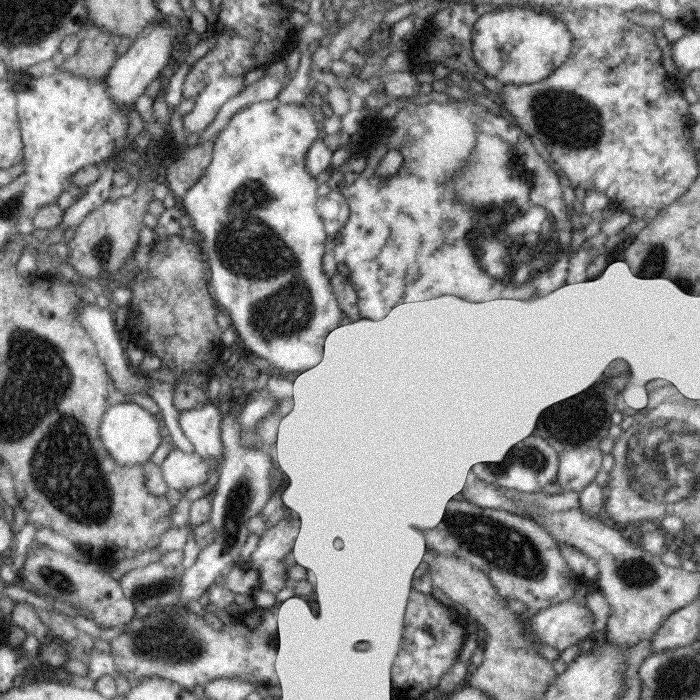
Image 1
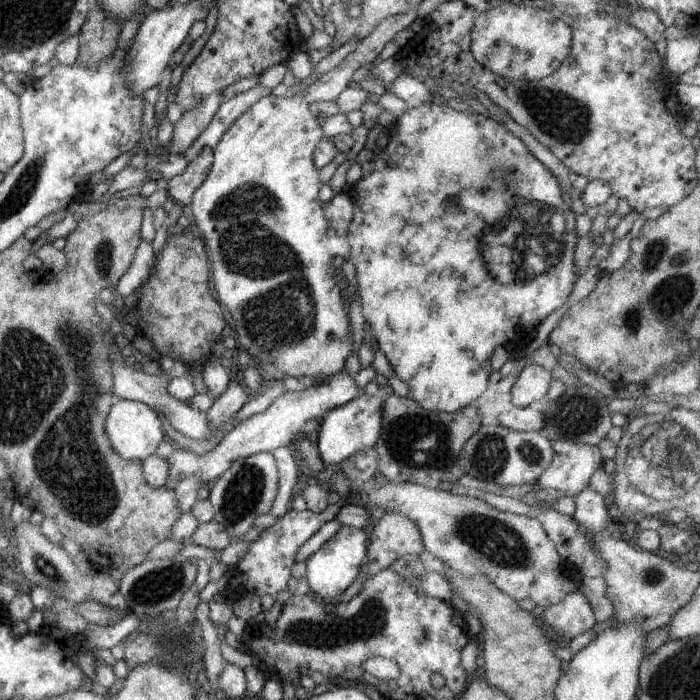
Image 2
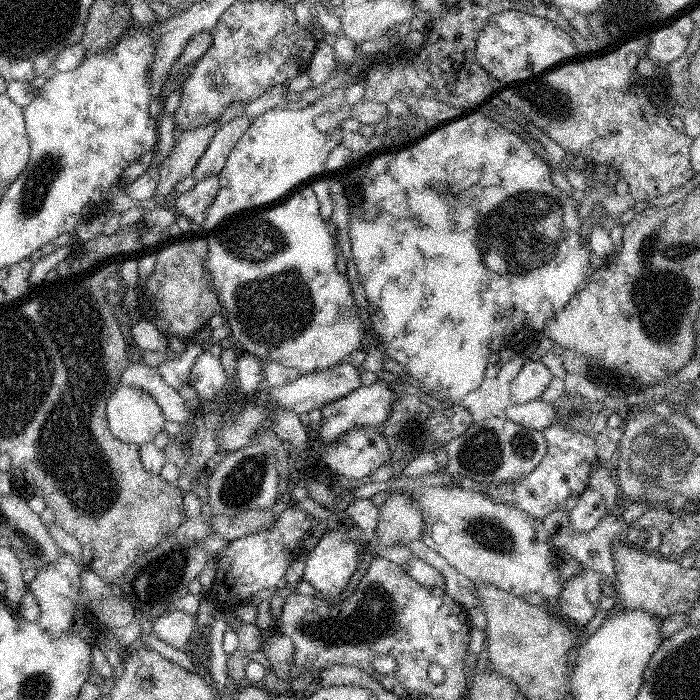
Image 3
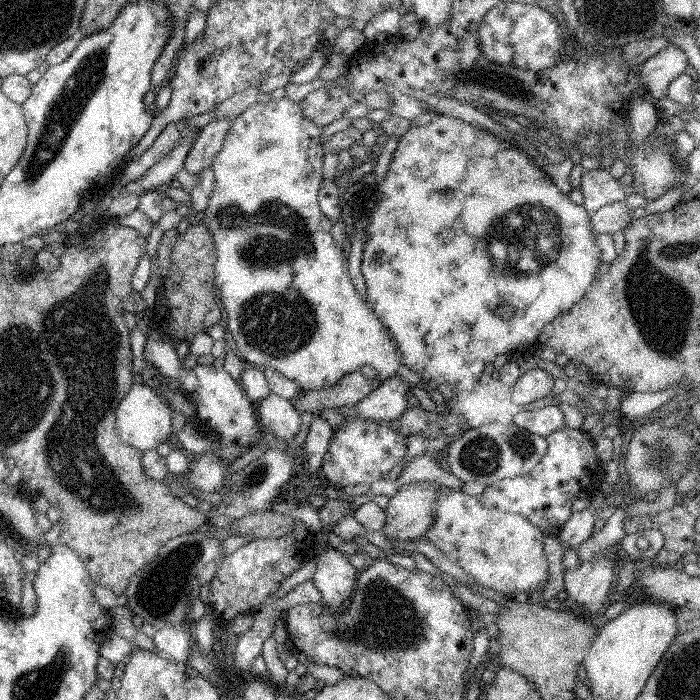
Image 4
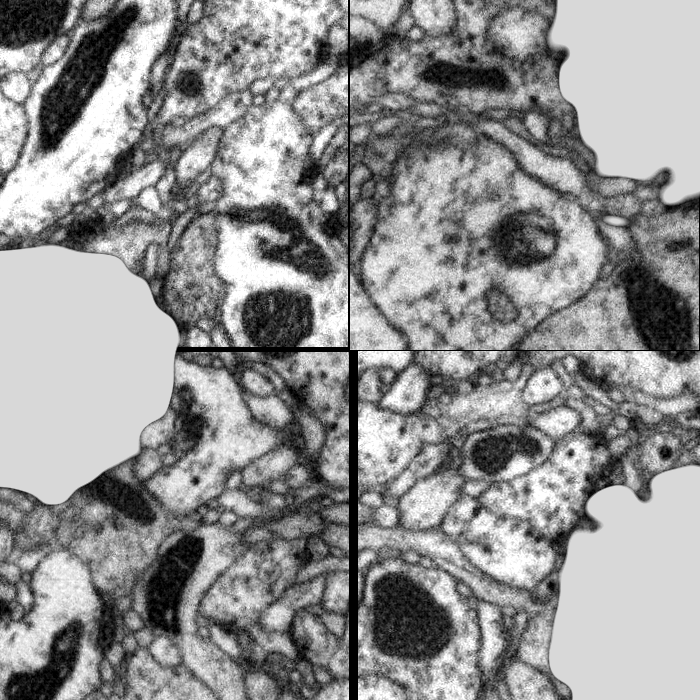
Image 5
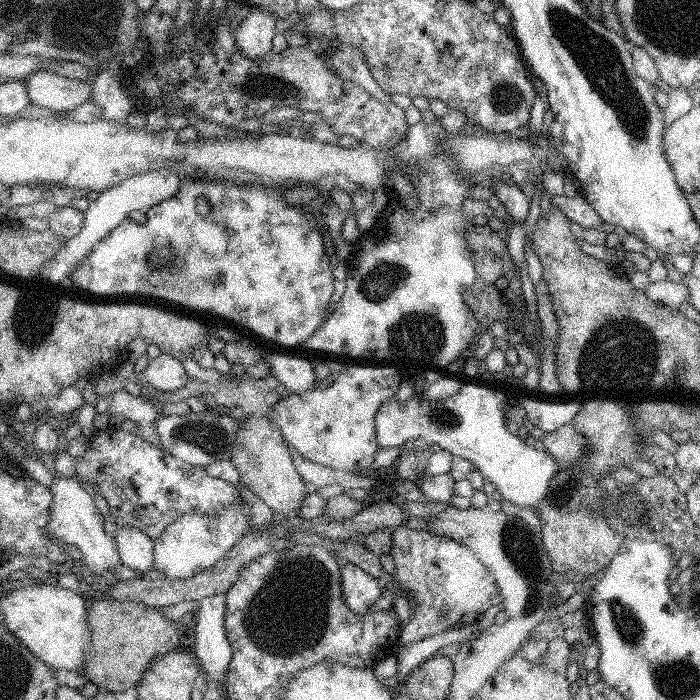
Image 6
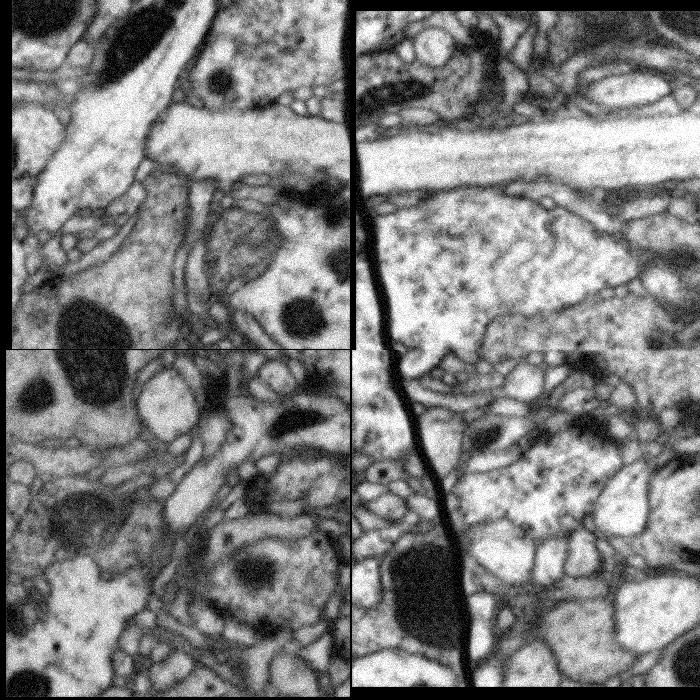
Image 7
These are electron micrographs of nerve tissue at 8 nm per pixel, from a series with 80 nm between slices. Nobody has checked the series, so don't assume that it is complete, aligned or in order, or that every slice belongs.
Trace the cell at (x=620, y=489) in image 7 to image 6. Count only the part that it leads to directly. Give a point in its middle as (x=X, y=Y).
(x=73, y=518)

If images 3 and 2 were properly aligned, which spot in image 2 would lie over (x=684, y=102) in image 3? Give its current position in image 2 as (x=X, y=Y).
(x=689, y=114)

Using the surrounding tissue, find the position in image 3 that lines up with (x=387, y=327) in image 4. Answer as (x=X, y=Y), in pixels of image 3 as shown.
(x=383, y=317)

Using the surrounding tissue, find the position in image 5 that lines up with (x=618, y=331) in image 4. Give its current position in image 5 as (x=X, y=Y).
(x=617, y=331)

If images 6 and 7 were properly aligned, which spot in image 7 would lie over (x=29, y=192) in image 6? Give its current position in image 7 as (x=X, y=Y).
(x=664, y=186)

